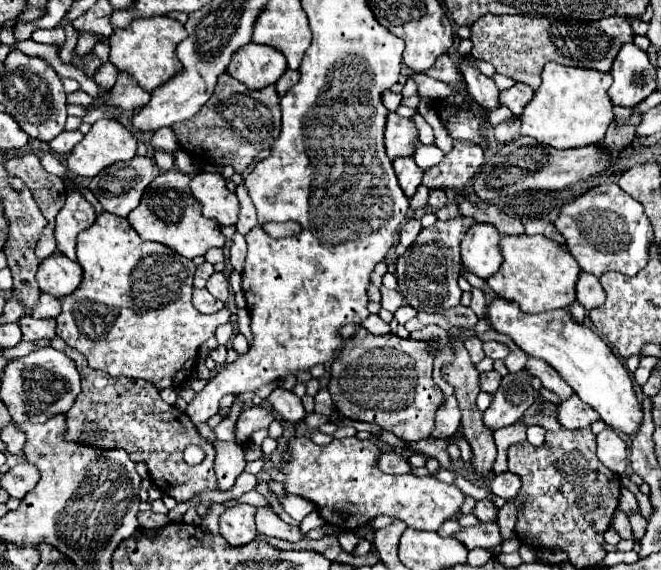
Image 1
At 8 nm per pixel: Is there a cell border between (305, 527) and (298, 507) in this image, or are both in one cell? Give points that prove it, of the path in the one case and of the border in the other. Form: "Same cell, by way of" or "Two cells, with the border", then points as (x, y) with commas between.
Two cells, with the border (300, 523), (308, 514), (315, 511), (316, 509)

